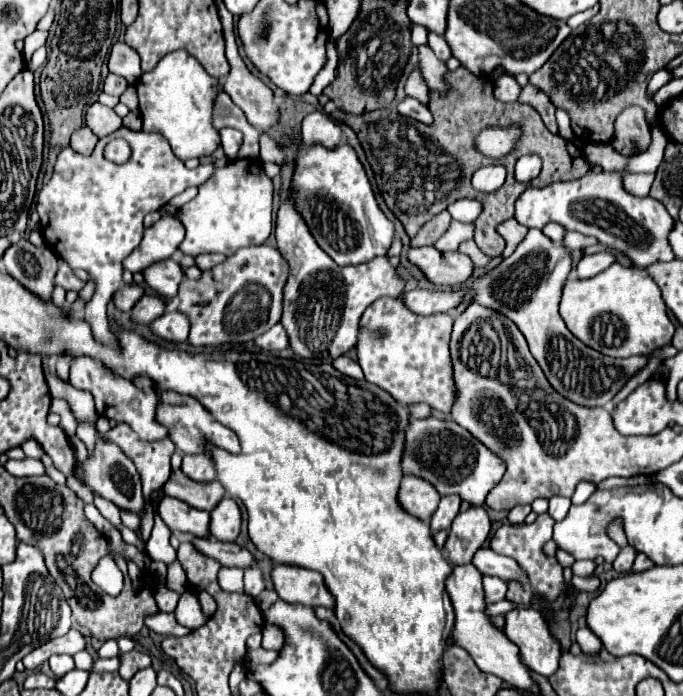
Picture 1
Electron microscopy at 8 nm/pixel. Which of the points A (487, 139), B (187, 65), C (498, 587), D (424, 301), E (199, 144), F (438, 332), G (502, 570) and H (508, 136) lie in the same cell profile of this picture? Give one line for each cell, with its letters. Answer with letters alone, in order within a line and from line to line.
A H
B E
C
D
F
G

